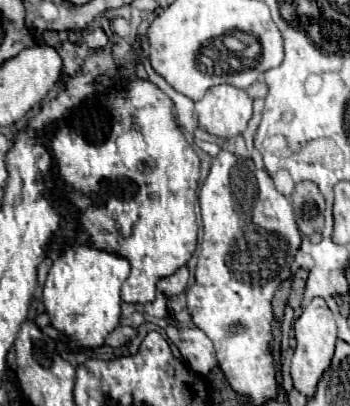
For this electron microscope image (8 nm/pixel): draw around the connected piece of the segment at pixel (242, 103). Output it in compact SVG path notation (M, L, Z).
M229 84L213 86L195 104L195 116L199 126L209 134L233 138L245 132L253 116L253 100L241 88Z

